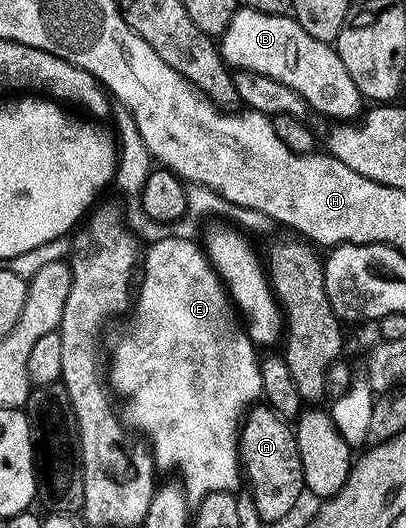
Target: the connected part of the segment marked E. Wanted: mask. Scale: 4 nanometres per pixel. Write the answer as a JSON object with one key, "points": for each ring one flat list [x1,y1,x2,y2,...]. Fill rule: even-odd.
{"points":[[163,238,148,250,146,247,141,276,142,272,127,335,111,354,109,386,123,397,122,421,151,441,154,465,160,471,179,470,183,493,198,504,209,493,234,491,240,485,239,432,245,411,258,403,263,393,260,359,255,358,257,347,241,325,211,259,200,247,198,250,187,238]]}

